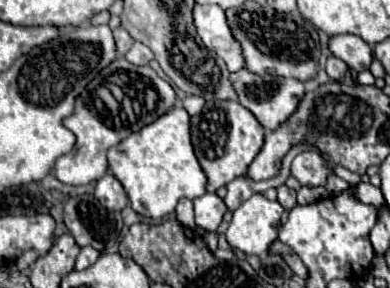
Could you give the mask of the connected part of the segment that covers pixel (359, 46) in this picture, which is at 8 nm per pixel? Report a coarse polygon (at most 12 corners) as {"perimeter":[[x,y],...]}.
{"perimeter":[[336,35],[330,51],[350,69],[372,63],[370,45],[356,35]]}

